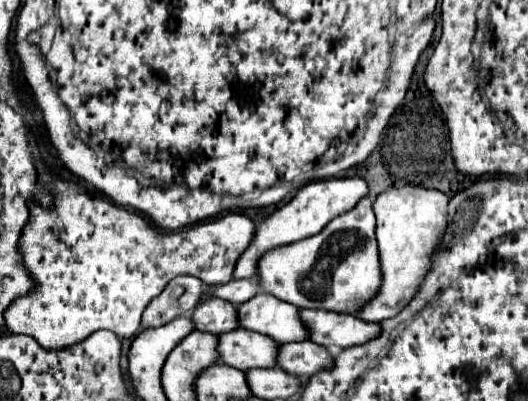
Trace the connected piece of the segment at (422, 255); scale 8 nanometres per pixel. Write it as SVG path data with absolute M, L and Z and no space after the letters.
M405 185L401 189L387 189L377 195L373 211L377 217L377 245L381 263L381 285L375 297L355 313L363 321L381 321L397 315L419 289L429 269L429 257L447 225L449 197L437 189Z

